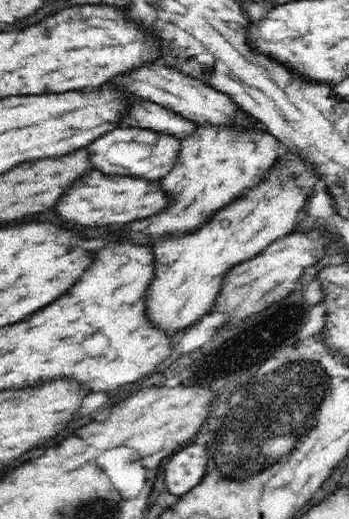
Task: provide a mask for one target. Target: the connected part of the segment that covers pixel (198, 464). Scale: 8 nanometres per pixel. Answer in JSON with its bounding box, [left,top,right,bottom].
[166,445,206,495]

